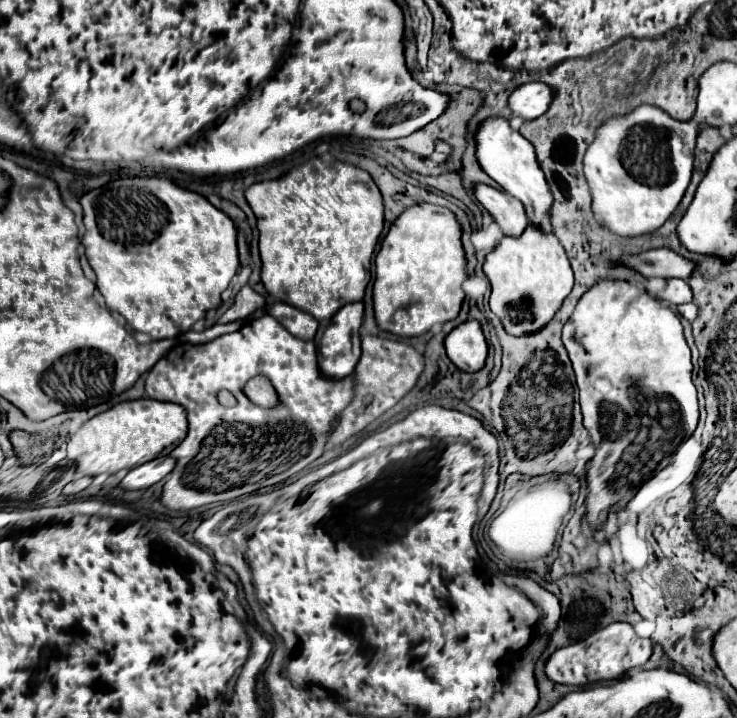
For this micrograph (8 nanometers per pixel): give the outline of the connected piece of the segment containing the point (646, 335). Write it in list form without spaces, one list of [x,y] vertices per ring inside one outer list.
[[[600,279],[580,297],[574,313],[562,327],[562,341],[576,373],[584,427],[596,449],[586,475],[586,511],[590,527],[598,529],[598,513],[624,503],[646,479],[650,479],[664,457],[672,455],[678,445],[694,433],[698,425],[698,399],[690,379],[690,349],[680,319],[648,291],[620,279]]]

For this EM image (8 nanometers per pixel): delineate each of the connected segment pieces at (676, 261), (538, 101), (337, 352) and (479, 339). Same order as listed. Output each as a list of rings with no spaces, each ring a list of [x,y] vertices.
[[[650,249],[640,255],[624,255],[622,261],[644,277],[682,277],[688,279],[696,263],[672,249]]]
[[[524,83],[510,93],[508,107],[512,115],[530,121],[546,111],[550,99],[552,99],[552,91],[544,83]]]
[[[348,303],[346,307],[342,307],[330,321],[320,323],[314,343],[316,343],[316,357],[318,357],[318,369],[326,379],[334,379],[340,381],[344,377],[348,377],[358,359],[360,359],[360,325],[362,325],[362,313],[364,307],[362,303]]]
[[[468,319],[454,327],[446,337],[446,353],[450,361],[466,373],[482,369],[488,355],[488,345],[480,323],[476,319]]]

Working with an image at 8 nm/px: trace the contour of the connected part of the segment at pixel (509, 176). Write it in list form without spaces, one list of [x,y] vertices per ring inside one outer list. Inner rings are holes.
[[[490,117],[480,123],[480,127],[474,133],[476,143],[476,159],[482,167],[482,171],[494,179],[500,189],[516,199],[520,199],[528,211],[528,219],[538,225],[548,225],[548,211],[550,211],[550,189],[546,187],[546,179],[542,175],[542,169],[538,167],[538,161],[534,159],[534,149],[530,143],[518,133],[512,131],[506,119],[502,117]]]

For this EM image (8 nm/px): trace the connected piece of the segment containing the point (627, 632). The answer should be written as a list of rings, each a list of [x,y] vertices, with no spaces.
[[[612,623],[584,641],[558,649],[546,663],[546,675],[556,683],[590,685],[596,681],[618,679],[624,671],[644,665],[652,655],[652,639],[636,635],[630,623]]]

